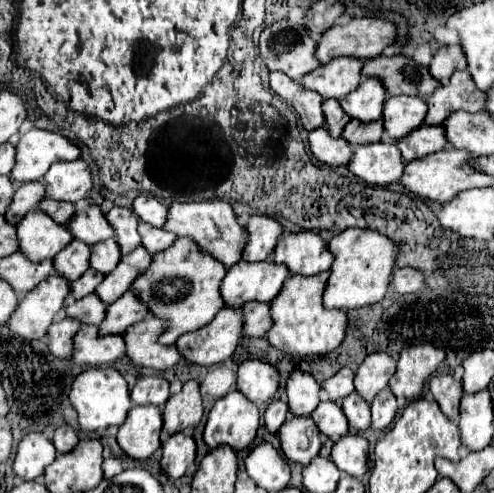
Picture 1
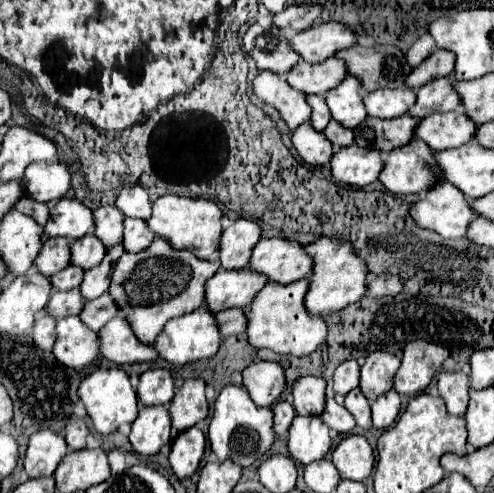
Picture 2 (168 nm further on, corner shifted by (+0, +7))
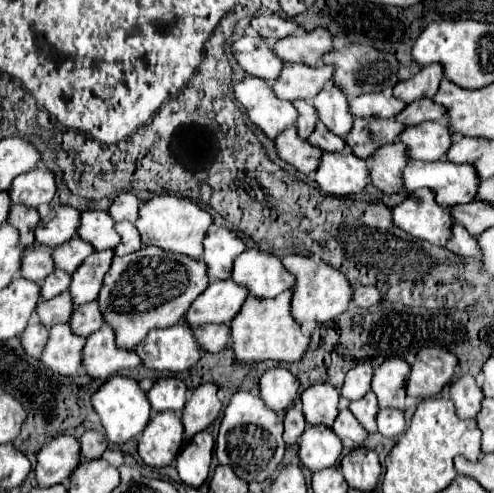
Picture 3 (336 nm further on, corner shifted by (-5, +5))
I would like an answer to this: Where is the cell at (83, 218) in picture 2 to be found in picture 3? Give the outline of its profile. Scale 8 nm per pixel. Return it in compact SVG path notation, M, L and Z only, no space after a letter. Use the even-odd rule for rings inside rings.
M56 206L48 216L44 216L34 230L36 242L46 246L58 246L76 236L80 222L80 212L72 206Z

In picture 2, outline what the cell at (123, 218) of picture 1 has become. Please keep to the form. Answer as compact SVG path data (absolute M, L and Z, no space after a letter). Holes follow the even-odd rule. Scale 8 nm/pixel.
M101 206L93 210L95 216L95 236L107 246L121 244L121 228L125 222L125 216L119 212L117 206Z

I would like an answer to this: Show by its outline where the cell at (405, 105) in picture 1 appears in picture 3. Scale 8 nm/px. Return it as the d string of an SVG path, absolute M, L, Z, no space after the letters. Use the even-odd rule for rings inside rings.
M370 92L370 94L350 98L348 106L354 118L396 118L406 104L394 96Z

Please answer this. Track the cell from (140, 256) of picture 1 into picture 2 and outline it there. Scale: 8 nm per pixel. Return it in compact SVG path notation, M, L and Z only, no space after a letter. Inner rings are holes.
M121 244L109 248L107 256L103 258L103 262L97 268L91 268L85 272L83 284L81 284L81 294L85 300L95 300L97 296L105 294L109 290L109 276L113 272L113 264L117 264L117 260L125 254L125 248L121 248Z

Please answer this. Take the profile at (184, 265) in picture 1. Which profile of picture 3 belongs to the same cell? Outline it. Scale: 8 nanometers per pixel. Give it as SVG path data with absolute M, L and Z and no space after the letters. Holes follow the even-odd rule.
M156 246L140 248L126 256L114 256L96 298L104 322L114 330L118 348L132 350L154 328L170 328L182 320L190 304L208 286L206 264L184 254L166 254Z

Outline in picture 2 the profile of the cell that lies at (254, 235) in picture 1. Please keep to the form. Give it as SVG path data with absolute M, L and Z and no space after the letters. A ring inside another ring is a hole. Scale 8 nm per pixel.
M237 218L221 234L219 260L223 268L245 268L249 254L261 240L261 226L253 218Z

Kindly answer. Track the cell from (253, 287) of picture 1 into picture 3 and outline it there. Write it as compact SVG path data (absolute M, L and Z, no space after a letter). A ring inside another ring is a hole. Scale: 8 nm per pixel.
M232 280L210 282L208 288L192 302L182 320L190 328L204 324L230 324L246 296L246 288L236 286Z

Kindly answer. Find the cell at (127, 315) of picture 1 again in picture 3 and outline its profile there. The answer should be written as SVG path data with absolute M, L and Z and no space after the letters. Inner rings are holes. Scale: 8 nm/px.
M88 302L88 304L82 304L82 306L74 308L74 314L72 314L68 324L74 330L74 334L86 338L104 324L104 318L102 318L102 314L98 310L98 304Z

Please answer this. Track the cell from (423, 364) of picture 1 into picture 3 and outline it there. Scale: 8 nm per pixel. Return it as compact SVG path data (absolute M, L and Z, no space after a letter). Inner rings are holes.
M420 348L406 384L408 396L432 398L452 382L458 358L446 348Z

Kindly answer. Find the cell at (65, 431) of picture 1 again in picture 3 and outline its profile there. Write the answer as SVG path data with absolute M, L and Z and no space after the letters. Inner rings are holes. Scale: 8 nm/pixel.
M88 430L82 434L80 438L80 444L82 444L82 458L84 460L96 460L100 458L104 452L106 452L106 438L104 434L96 432L96 430Z

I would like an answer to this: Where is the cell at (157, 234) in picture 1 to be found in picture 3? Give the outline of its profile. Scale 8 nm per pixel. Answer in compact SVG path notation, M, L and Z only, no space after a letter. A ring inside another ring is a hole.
M118 222L116 224L116 232L120 234L120 244L114 248L114 256L124 256L124 254L132 254L136 250L142 248L142 240L138 230L134 228L134 224L130 222Z

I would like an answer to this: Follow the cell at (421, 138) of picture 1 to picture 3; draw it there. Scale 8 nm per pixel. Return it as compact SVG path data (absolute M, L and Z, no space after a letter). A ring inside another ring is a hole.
M358 118L354 122L350 134L344 138L344 142L354 152L354 156L366 160L374 154L376 148L394 142L402 130L404 130L402 122L398 122L394 118L390 118L390 120L382 120L382 118L362 120L362 118Z

